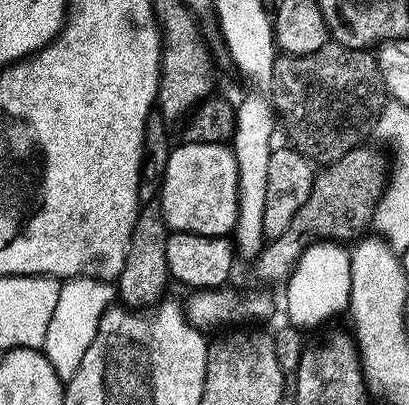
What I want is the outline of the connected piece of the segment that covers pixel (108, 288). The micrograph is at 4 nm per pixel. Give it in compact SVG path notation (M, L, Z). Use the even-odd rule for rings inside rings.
M81 277L77 279L67 279L62 285L60 296L57 297L56 308L49 320L48 330L45 333L45 340L42 345L43 353L54 365L55 372L63 381L70 381L74 378L78 370L79 362L84 356L84 352L91 346L95 332L98 330L98 322L106 311L111 307L114 298L117 299L117 287L109 281L103 279Z

